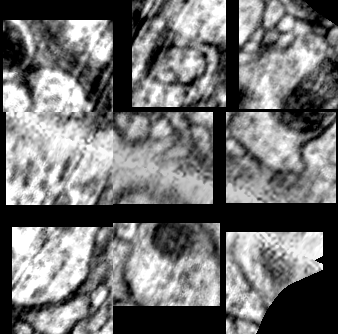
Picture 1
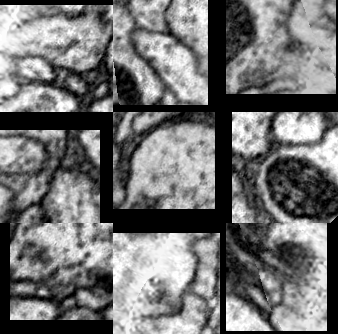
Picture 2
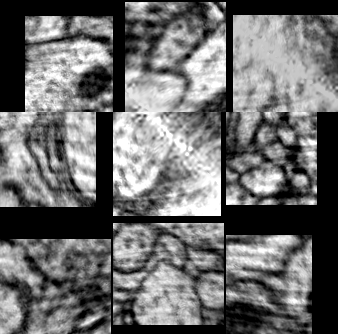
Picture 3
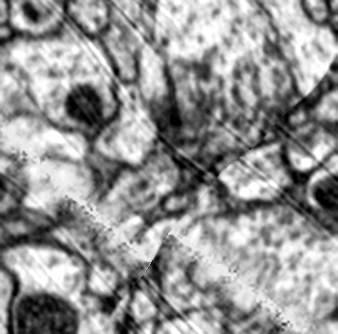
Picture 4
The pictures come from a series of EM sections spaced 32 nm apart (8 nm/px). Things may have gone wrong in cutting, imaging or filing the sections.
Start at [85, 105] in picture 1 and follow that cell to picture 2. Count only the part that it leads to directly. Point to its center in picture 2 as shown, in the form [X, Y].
[241, 120]

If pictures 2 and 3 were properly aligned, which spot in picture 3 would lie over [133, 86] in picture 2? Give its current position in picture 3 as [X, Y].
[255, 308]

